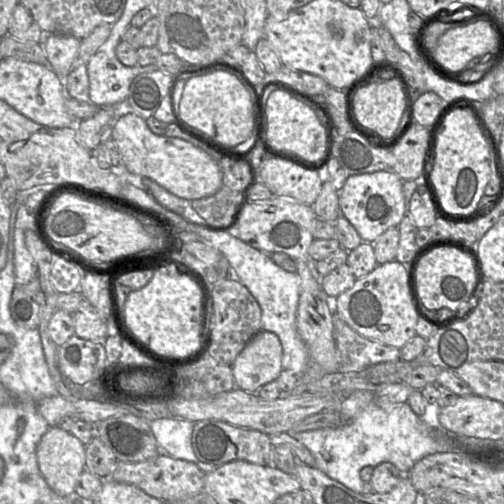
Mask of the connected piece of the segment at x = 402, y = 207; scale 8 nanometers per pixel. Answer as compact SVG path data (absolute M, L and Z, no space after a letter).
M393 171L350 175L338 191L340 215L356 229L363 242L374 242L383 232L397 227L407 211L403 180Z

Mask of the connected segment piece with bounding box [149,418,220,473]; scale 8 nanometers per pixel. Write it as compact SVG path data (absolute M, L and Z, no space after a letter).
M158 418L150 421L149 424L163 453L192 462L205 473L220 466L205 463L195 455L192 447L194 422L178 418Z

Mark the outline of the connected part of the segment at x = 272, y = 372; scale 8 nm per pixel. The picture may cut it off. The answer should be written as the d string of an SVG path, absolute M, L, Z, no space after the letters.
M270 331L258 332L231 364L236 387L256 393L262 386L275 381L283 371L282 356L278 336Z

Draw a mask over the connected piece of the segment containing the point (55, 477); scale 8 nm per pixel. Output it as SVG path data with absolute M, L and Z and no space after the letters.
M59 426L50 427L36 447L38 467L49 487L61 496L75 492L80 475L86 469L86 446Z

